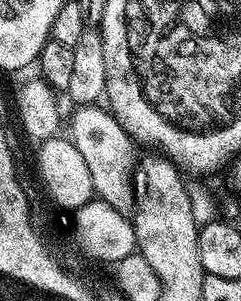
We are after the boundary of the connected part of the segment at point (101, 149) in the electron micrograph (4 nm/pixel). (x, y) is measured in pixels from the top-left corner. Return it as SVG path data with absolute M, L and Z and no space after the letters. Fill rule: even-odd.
M84 103L73 108L75 111L68 115L68 138L72 145L76 145L80 157L88 165L88 173L92 177L92 185L97 198L103 199L112 209L123 213L134 210L134 168L136 166L136 154L134 155L135 140L123 129L120 121L114 116L113 111L98 103Z

